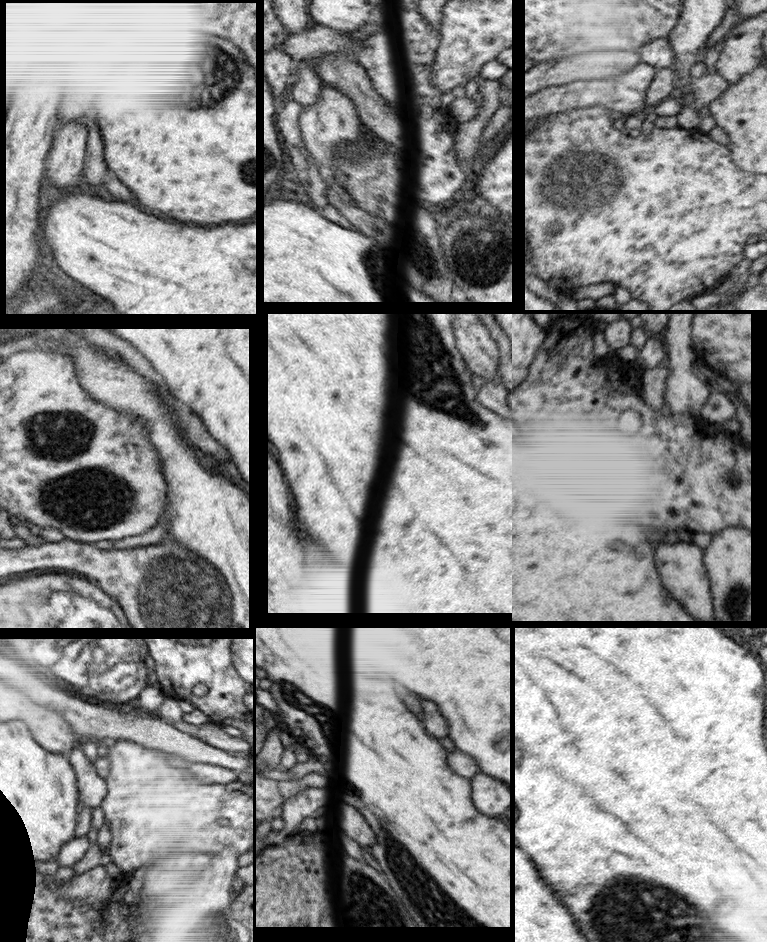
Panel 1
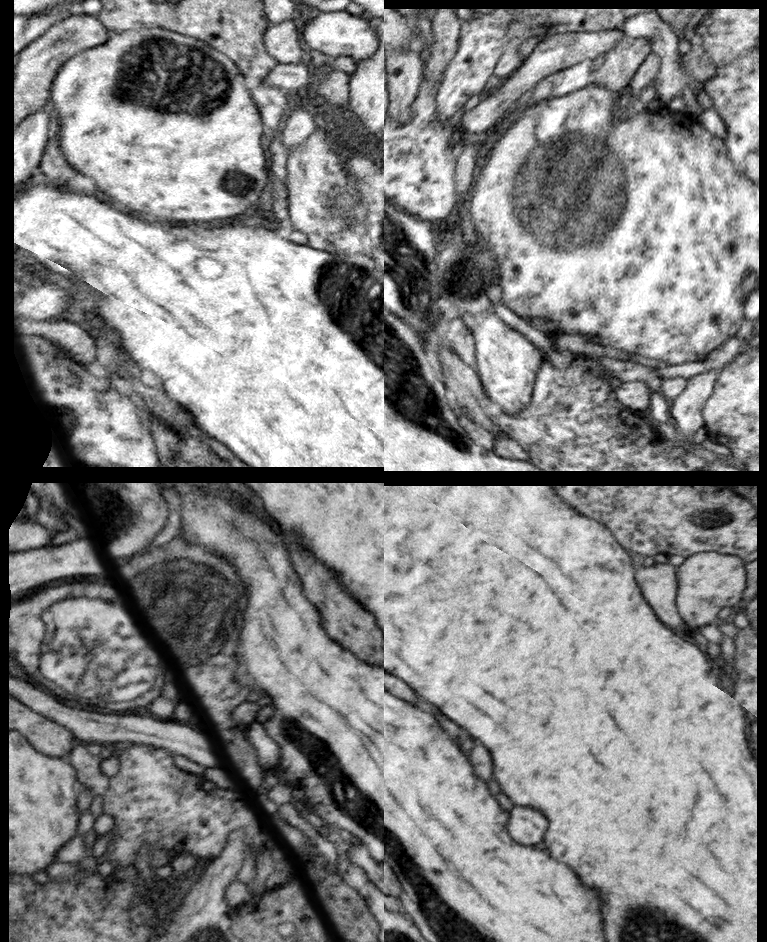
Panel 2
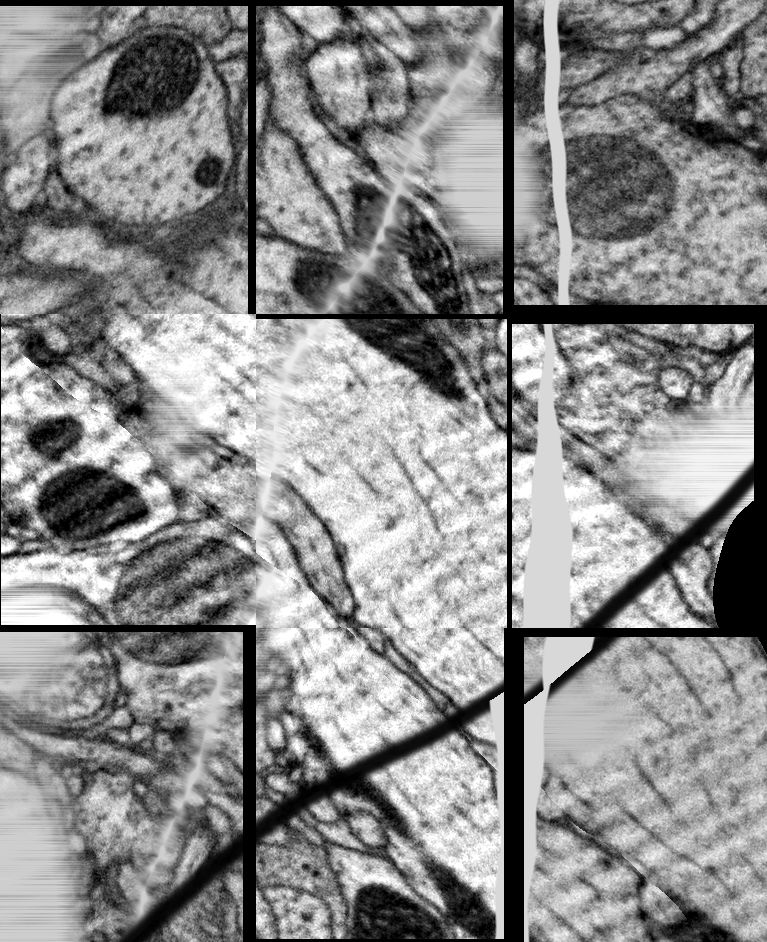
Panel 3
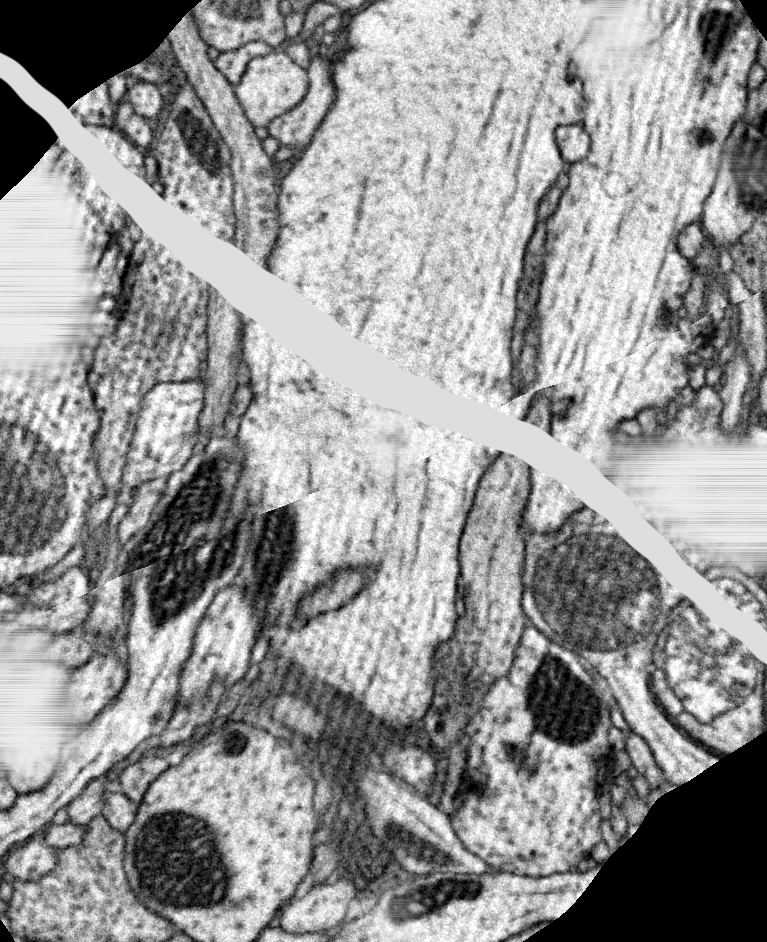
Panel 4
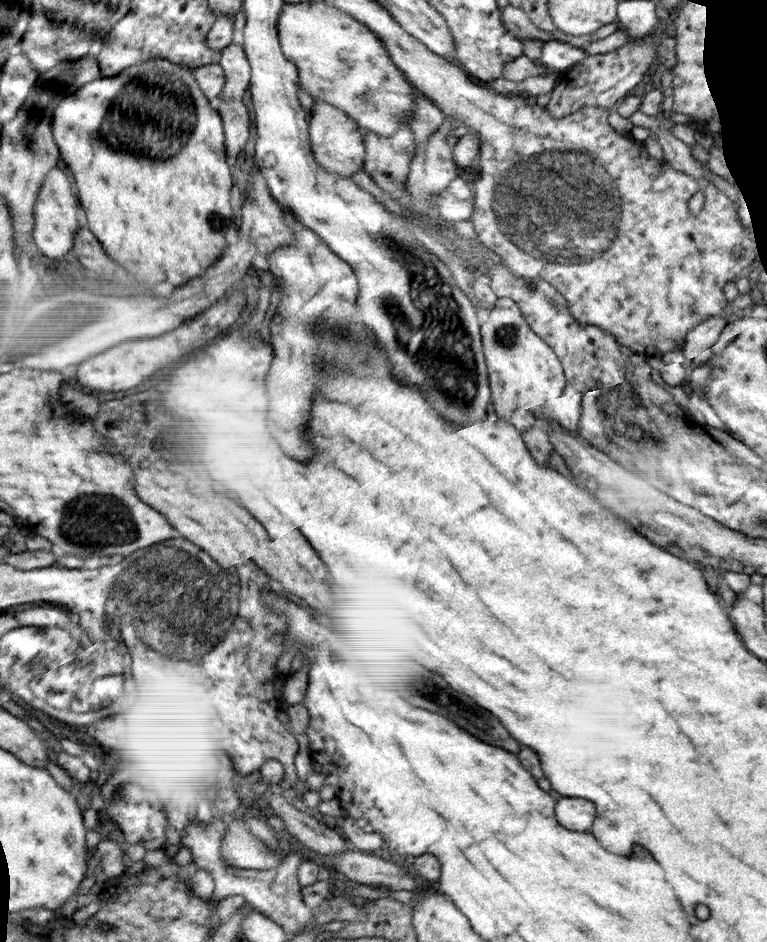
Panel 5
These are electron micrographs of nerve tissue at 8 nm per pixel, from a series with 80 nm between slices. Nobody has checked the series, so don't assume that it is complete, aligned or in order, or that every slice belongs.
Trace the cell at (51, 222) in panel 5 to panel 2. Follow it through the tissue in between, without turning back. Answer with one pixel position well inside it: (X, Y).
(22, 157)

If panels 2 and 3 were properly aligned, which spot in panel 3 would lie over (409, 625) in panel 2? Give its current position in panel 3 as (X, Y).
(388, 586)

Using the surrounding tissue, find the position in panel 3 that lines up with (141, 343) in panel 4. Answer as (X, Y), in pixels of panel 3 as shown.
(639, 397)

